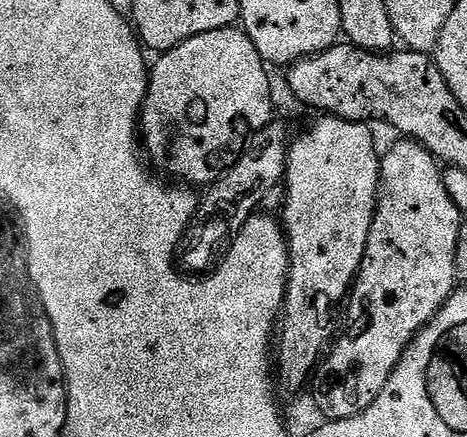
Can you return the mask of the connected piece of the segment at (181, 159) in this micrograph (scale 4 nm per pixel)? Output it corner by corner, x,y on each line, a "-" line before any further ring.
238,26
196,34
196,38
180,42
180,46
161,53
155,60
158,61
155,64
153,61
148,72
146,100
140,113
140,140
145,155
154,159
153,167
159,173
167,172
170,175
167,177
183,185
210,186
220,176
221,156
233,146
238,127
243,124
249,130
257,130
268,127
275,119
270,76
266,73
268,65
256,50
252,38

